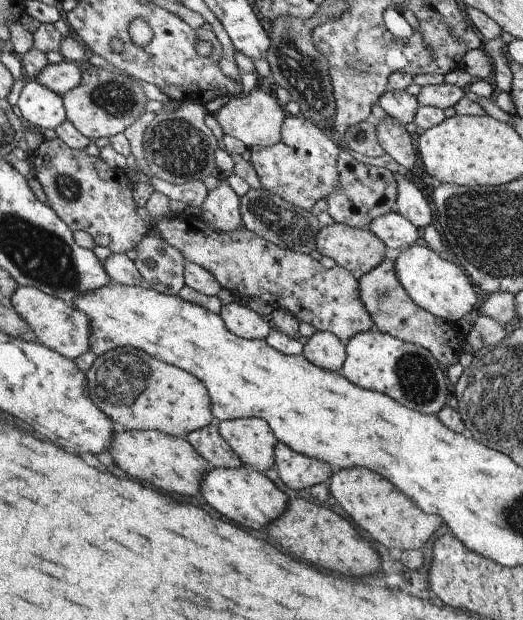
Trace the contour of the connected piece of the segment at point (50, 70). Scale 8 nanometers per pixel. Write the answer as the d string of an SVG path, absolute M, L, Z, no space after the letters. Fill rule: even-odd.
M65 60L58 64L47 64L35 80L62 96L81 81L81 67L80 63Z

